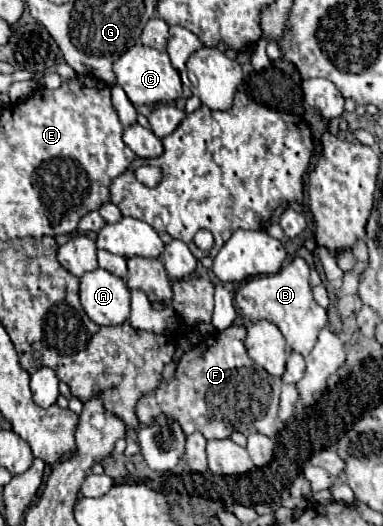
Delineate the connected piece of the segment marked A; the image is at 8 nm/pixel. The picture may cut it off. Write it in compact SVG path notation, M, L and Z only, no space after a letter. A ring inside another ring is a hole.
M103 268L81 276L79 300L87 316L99 326L117 326L129 318L129 290L125 282Z

